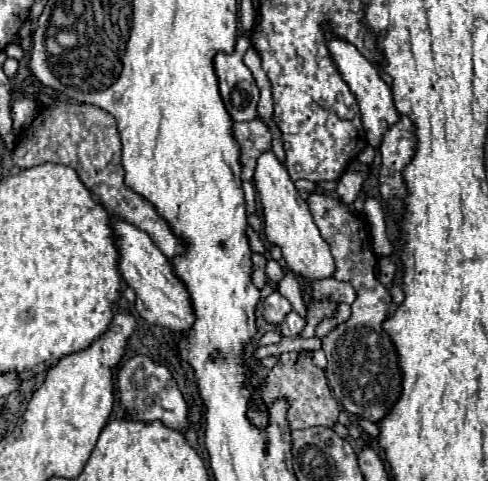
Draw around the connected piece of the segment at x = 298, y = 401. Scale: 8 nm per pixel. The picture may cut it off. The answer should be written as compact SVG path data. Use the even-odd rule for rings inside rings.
M305 350L281 354L279 362L271 368L271 372L265 376L265 380L251 394L251 402L253 400L259 400L263 404L263 410L257 410L253 406L249 406L249 410L247 410L247 418L249 418L251 426L257 426L257 428L269 426L269 408L273 406L275 400L289 402L287 422L293 430L311 428L311 426L329 426L331 428L337 422L337 414L339 414L339 406L333 400L332 393L327 386L325 372L311 362L311 354Z

